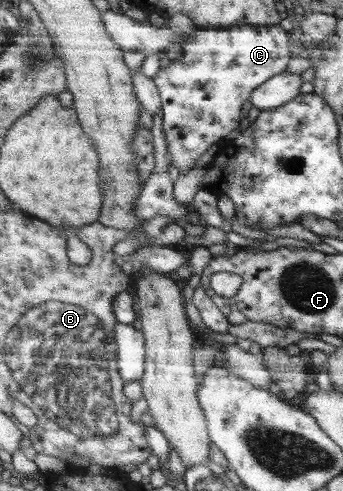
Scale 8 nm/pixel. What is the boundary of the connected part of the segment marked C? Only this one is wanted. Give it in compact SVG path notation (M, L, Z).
M280 25L209 27L187 35L181 56L152 78L163 111L166 155L175 165L173 175L195 167L195 159L209 156L215 144L223 143L225 136L238 128L243 104L273 76L286 72L292 58L289 32Z

